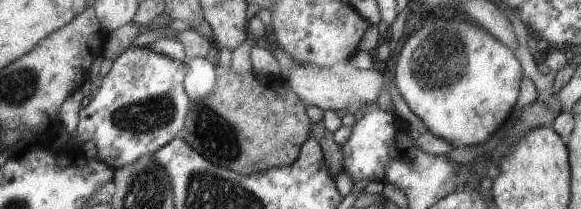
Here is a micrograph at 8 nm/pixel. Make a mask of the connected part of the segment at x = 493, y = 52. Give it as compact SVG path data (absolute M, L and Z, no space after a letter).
M461 16L459 19L433 19L409 35L403 44L395 65L395 85L409 109L423 121L429 133L444 139L453 148L483 146L505 121L509 121L517 103L524 75L511 50L509 45L505 47L481 26Z

